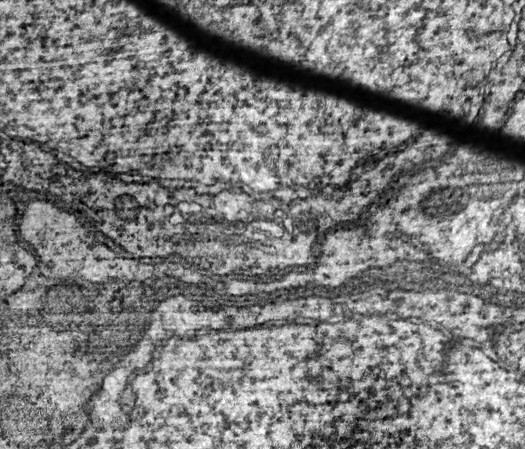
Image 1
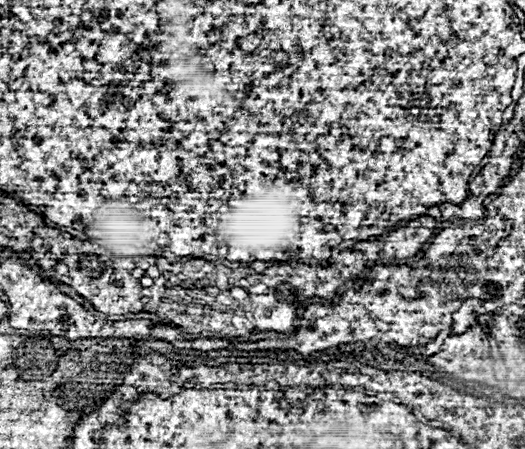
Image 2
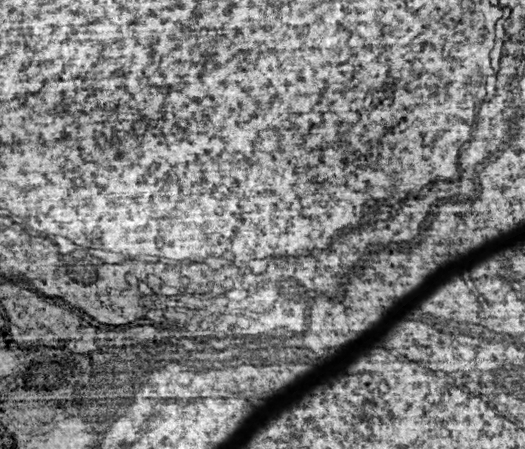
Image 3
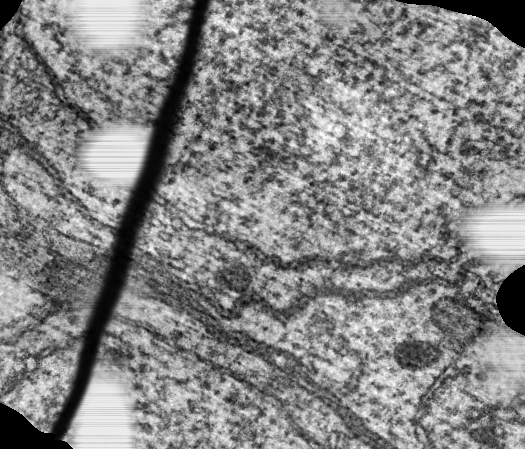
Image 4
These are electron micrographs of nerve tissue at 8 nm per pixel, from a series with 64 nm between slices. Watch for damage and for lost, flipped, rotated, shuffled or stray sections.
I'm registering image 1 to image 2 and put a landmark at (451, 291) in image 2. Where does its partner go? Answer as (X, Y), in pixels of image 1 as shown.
(486, 191)

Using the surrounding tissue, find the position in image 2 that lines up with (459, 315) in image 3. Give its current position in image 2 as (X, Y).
(481, 379)

